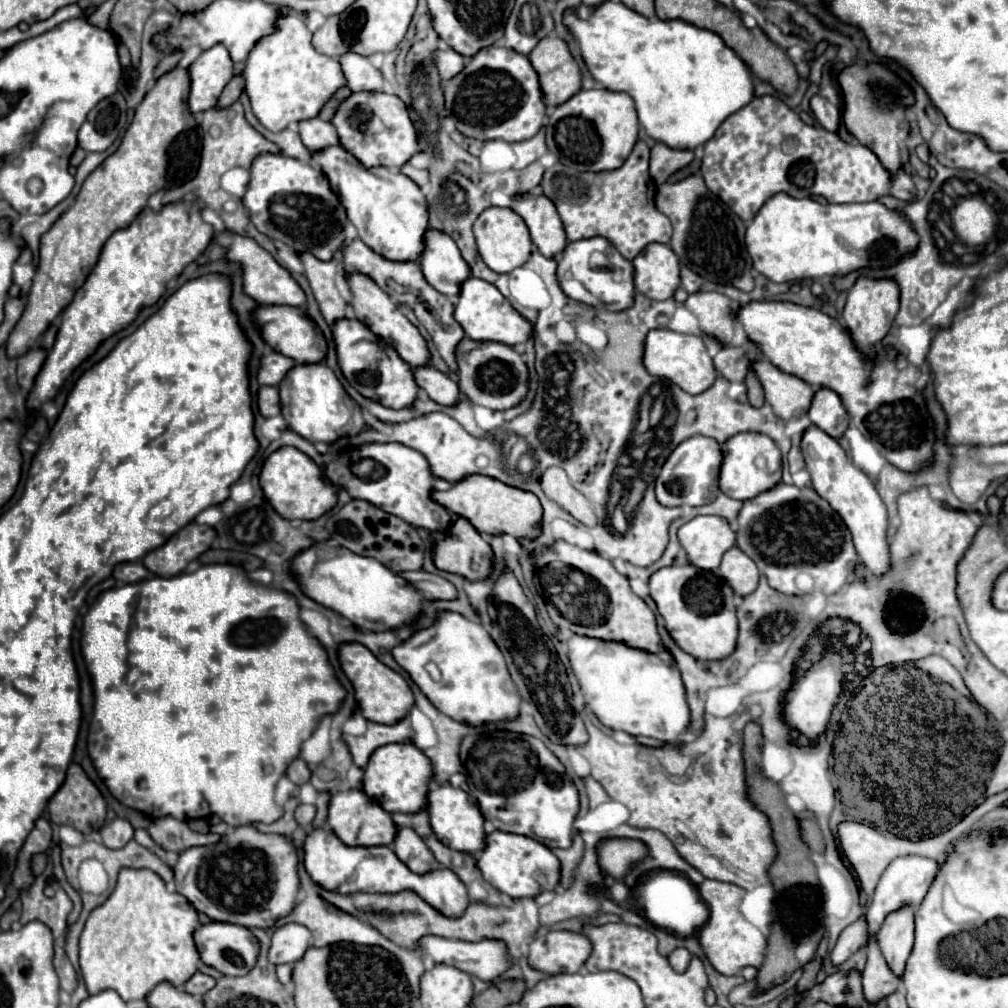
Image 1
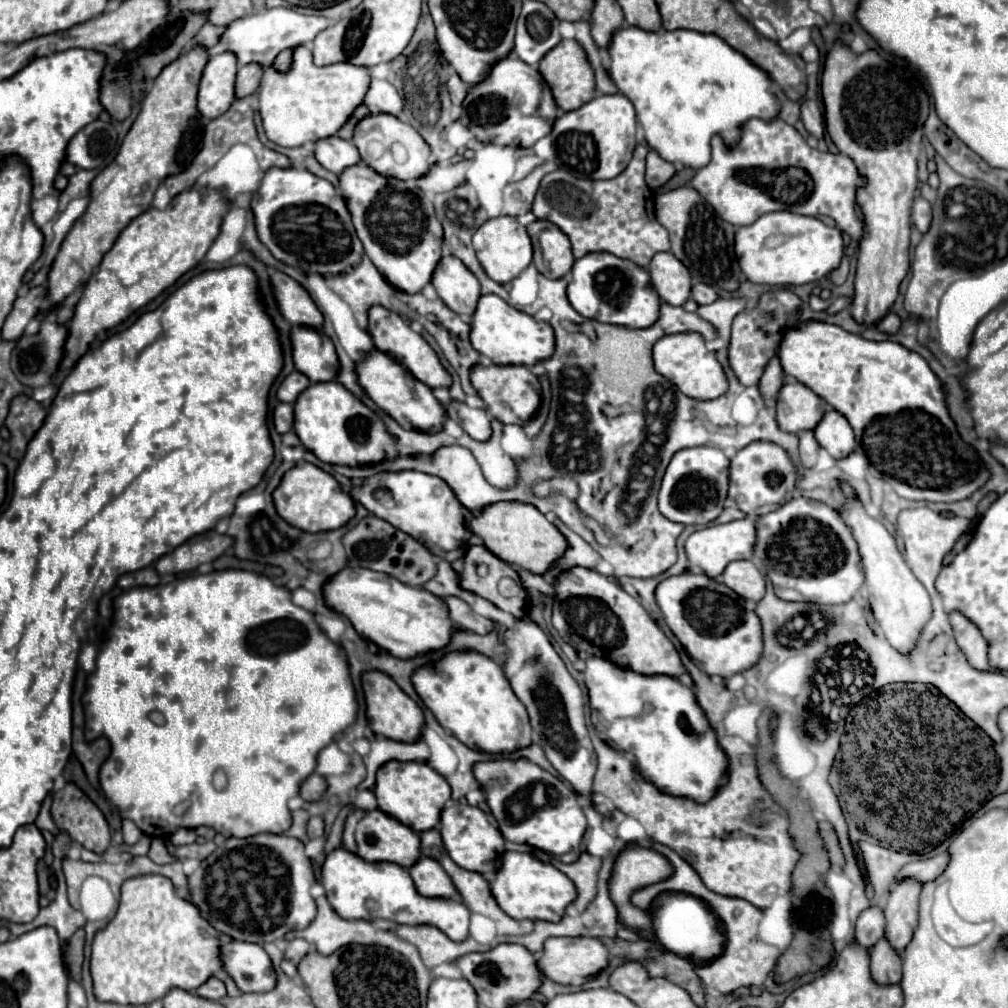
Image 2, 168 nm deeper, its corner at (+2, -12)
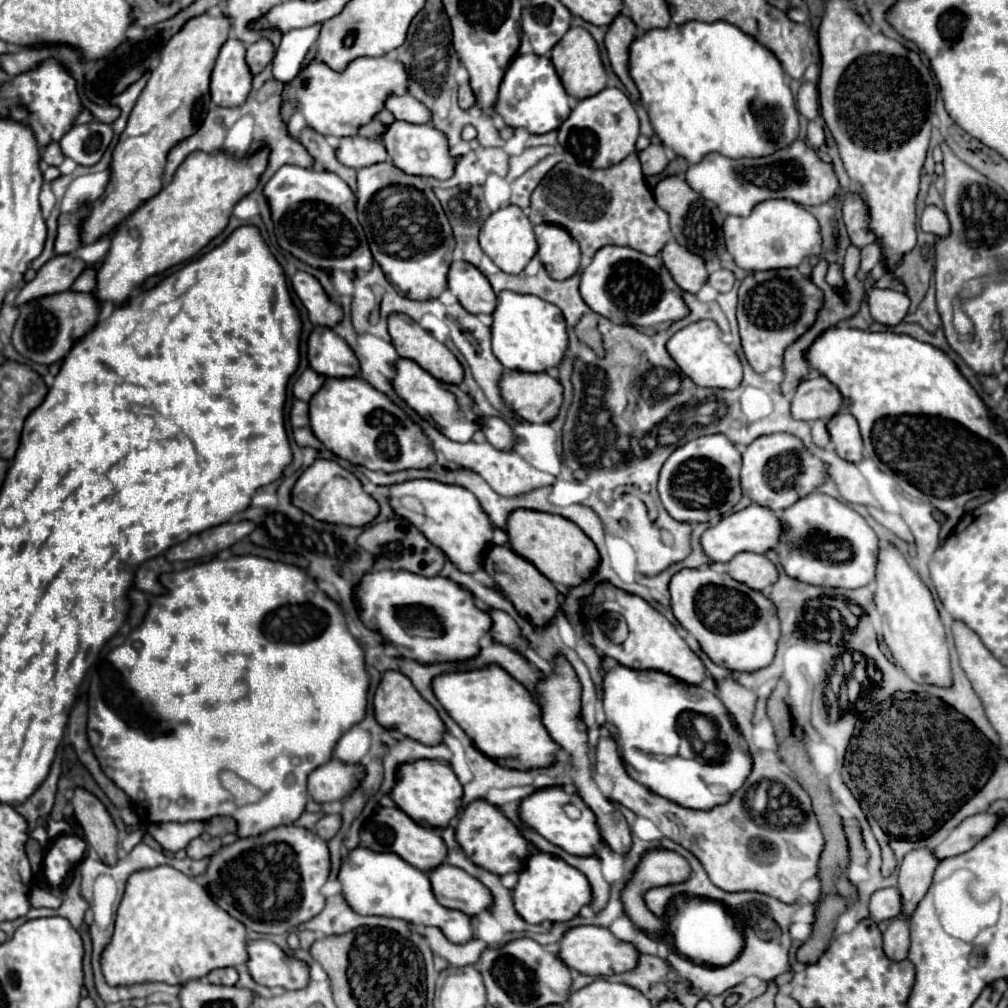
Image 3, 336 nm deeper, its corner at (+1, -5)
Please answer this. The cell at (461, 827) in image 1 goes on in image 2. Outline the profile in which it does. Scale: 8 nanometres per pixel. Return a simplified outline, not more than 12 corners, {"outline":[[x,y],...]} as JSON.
{"outline":[[446,806],[438,830],[464,870],[496,872],[504,838],[486,814]]}

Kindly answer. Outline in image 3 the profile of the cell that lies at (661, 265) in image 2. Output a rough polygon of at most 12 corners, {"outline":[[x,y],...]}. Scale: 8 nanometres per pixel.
{"outline":[[677,241],[661,259],[683,291],[707,283],[705,261]]}

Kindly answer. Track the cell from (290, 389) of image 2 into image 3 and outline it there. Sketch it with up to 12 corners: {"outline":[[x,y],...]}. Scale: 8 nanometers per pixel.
{"outline":[[305,369],[293,385],[293,395],[301,401],[321,389],[323,375]]}

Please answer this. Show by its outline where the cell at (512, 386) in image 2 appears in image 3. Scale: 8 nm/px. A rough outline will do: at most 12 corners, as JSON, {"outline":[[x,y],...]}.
{"outline":[[513,371],[505,403],[529,423],[549,423],[563,385],[547,373]]}

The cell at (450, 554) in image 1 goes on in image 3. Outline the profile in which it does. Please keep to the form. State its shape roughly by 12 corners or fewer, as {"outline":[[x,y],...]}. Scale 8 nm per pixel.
{"outline":[[491,547],[485,571],[519,615],[543,627],[559,591],[513,549]]}

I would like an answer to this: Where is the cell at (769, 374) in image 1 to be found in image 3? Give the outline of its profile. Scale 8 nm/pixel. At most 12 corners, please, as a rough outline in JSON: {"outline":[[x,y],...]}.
{"outline":[[827,377],[803,381],[793,397],[795,419],[831,419],[843,395]]}

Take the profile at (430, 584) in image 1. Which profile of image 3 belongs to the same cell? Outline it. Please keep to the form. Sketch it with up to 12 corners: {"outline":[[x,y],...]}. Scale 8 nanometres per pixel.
{"outline":[[487,609],[491,635],[517,653],[529,647],[527,637],[505,611]]}

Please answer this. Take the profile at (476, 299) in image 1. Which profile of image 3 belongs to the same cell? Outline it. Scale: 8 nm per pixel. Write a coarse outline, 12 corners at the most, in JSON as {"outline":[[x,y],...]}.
{"outline":[[499,293],[493,353],[505,369],[559,367],[567,327],[537,295]]}

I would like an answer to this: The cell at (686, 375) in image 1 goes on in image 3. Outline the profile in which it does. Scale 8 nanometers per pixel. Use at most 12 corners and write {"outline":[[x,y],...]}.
{"outline":[[695,321],[667,343],[701,387],[737,389],[743,365],[715,321]]}

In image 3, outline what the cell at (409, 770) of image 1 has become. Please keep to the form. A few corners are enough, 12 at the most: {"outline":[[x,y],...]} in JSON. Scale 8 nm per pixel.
{"outline":[[401,765],[391,797],[415,823],[445,829],[463,799],[451,765]]}

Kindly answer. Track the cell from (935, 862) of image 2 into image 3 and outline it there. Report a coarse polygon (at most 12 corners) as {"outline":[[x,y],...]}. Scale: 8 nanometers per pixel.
{"outline":[[995,813],[967,817],[935,855],[945,859],[965,853],[991,829]]}

